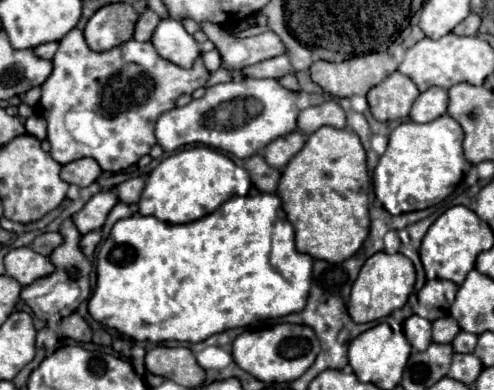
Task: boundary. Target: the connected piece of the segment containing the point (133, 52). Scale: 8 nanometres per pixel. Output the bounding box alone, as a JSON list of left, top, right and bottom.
[40,28,210,172]

